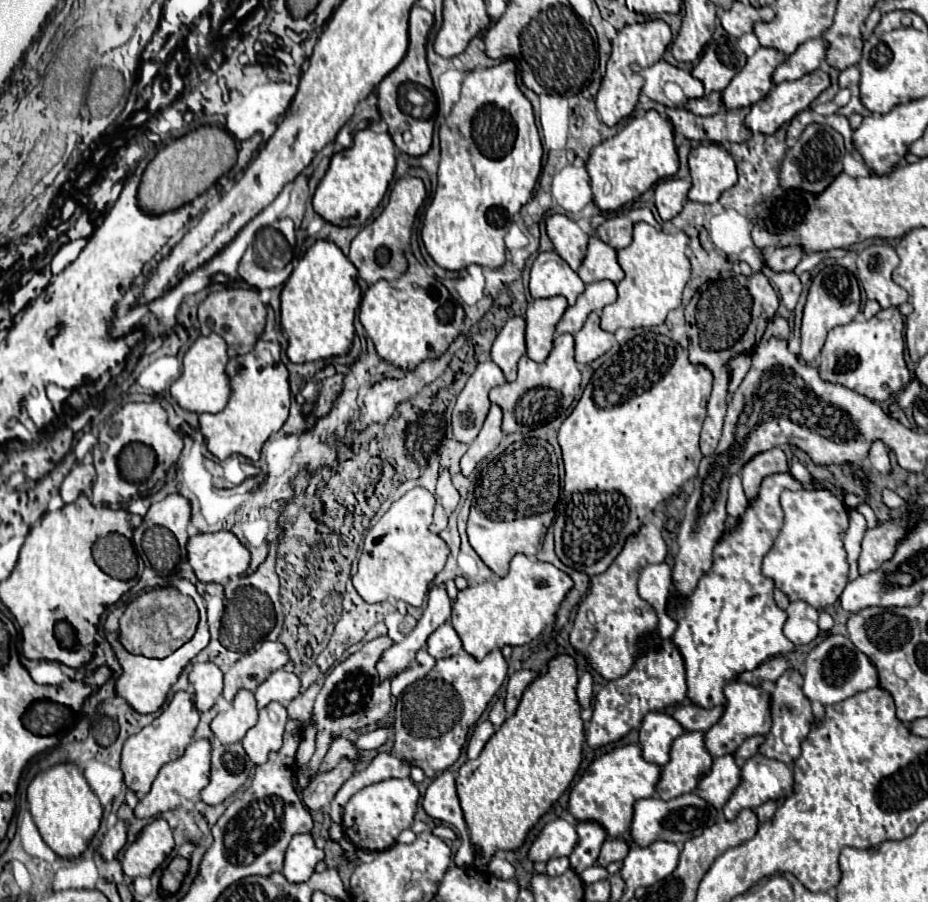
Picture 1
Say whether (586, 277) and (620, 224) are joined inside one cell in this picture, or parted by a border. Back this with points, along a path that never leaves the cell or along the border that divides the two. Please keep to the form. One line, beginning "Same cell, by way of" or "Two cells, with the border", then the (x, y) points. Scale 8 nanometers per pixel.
Two cells, with the border (592, 237), (598, 238), (598, 240), (601, 240), (602, 242), (604, 242), (604, 244), (609, 244), (612, 248), (615, 248), (617, 251)

